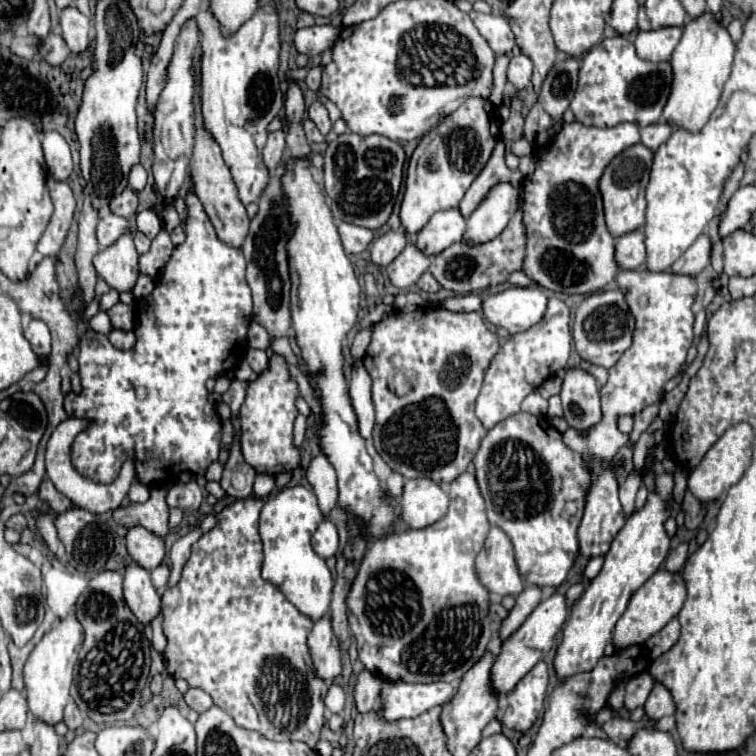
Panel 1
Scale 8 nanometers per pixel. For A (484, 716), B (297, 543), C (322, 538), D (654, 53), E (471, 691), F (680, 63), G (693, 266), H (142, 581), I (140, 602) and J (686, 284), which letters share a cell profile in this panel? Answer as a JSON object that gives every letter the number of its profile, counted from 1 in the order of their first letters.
{"A":1,"B":2,"C":3,"D":4,"E":1,"F":5,"G":6,"H":7,"I":7,"J":8}

